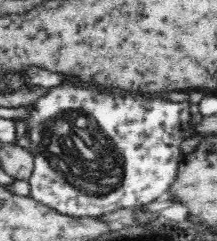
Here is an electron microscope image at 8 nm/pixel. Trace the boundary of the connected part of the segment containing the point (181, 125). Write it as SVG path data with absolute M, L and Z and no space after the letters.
M68 76L61 78L56 87L52 88L52 92L46 96L39 98L34 104L34 111L28 121L27 131L30 137L31 147L29 150L32 152L34 158L34 168L32 174L28 179L30 185L31 197L39 203L45 204L47 207L54 209L54 211L72 217L98 217L106 212L116 211L121 208L137 209L143 204L154 202L158 196L168 192L168 186L172 184L176 170L178 170L178 162L183 154L180 149L182 140L192 138L198 134L193 124L192 115L190 115L190 103L187 101L171 102L166 99L144 99L140 95L132 96L132 93L123 95L112 95L110 93L96 92L96 85L90 85L88 88L75 88L69 86L70 82Z

